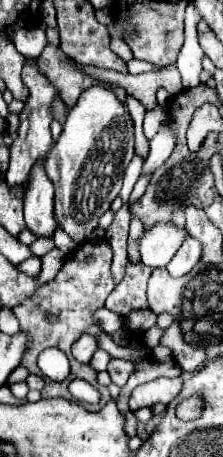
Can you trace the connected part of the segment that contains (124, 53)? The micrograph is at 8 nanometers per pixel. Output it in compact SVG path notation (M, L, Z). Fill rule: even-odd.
M111 38L111 50L123 60L123 62L129 62L133 56L131 56L131 50L127 48L127 44L121 40L121 38Z

